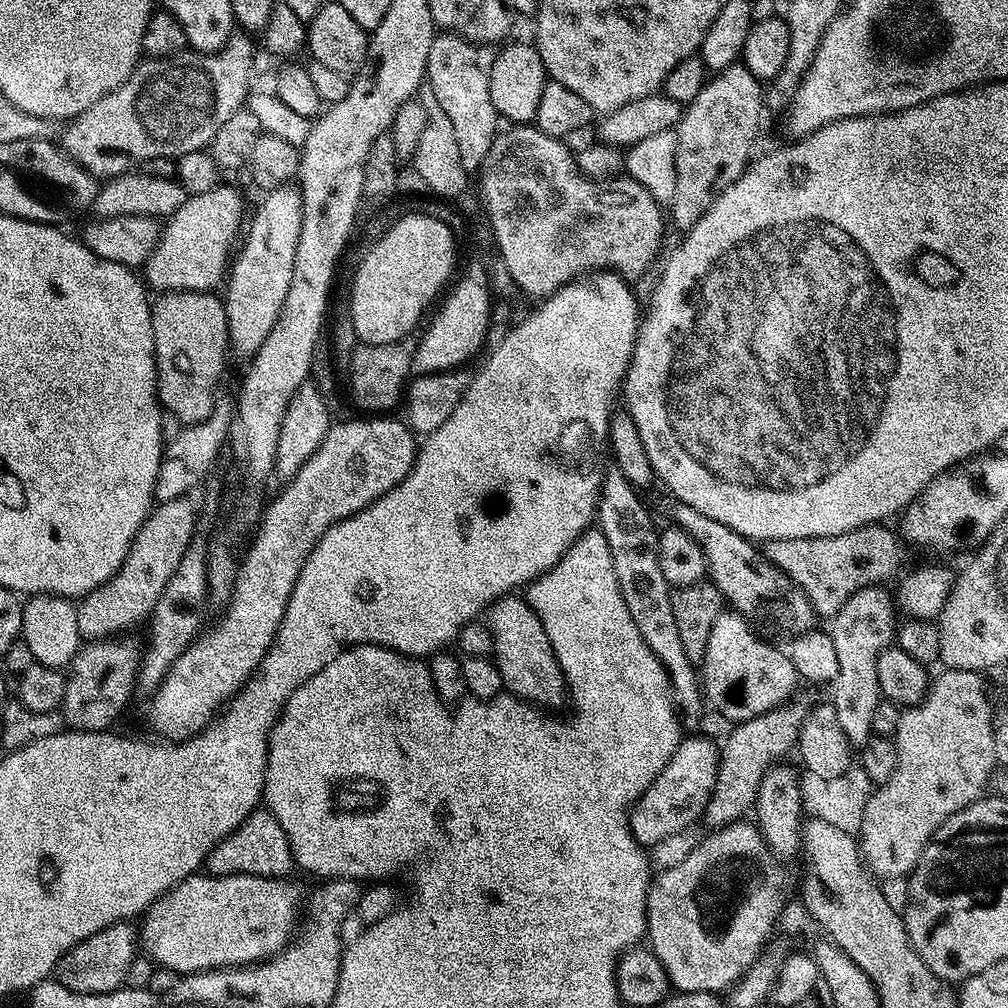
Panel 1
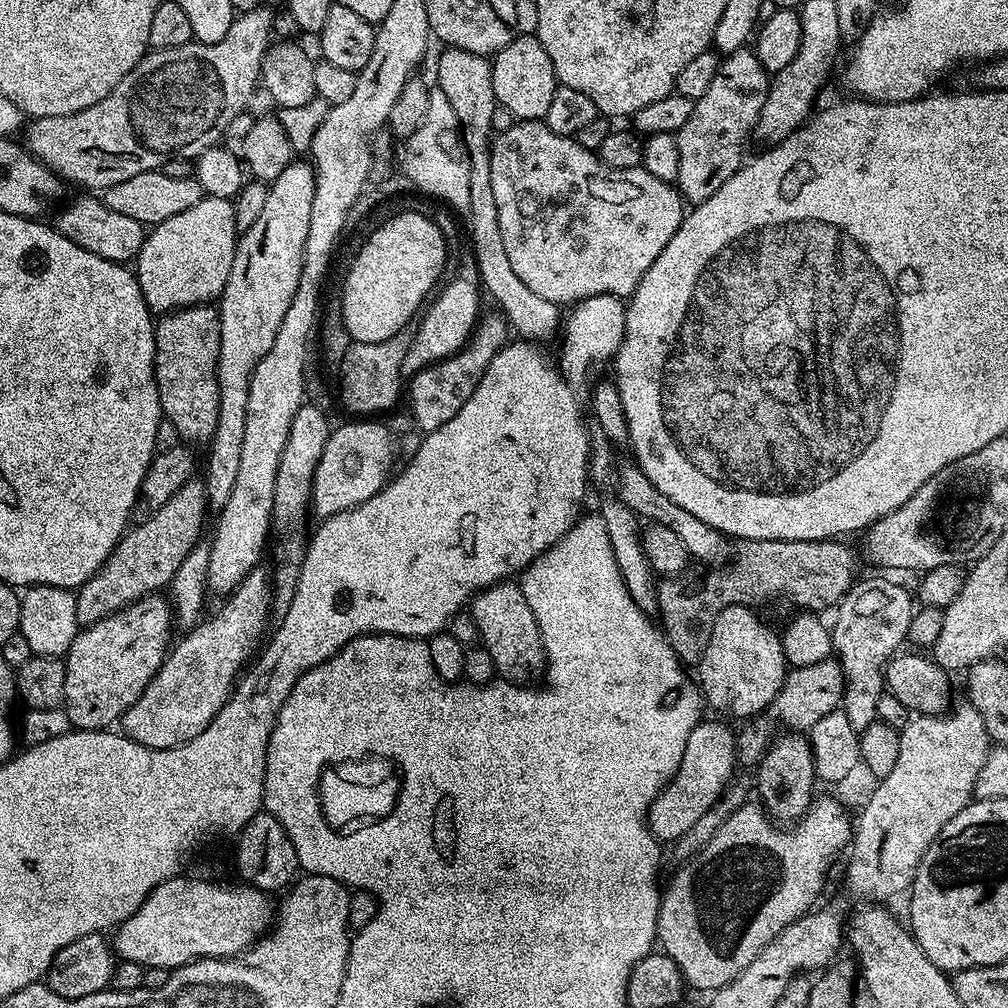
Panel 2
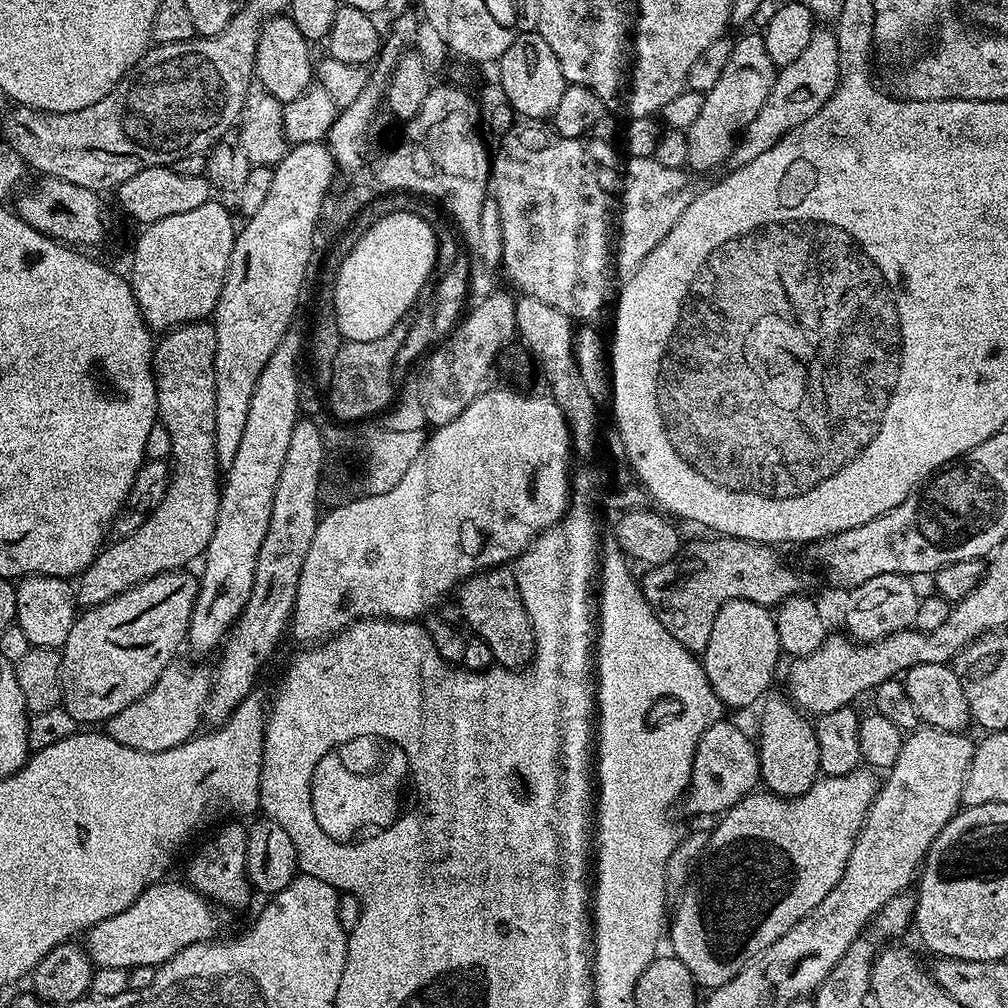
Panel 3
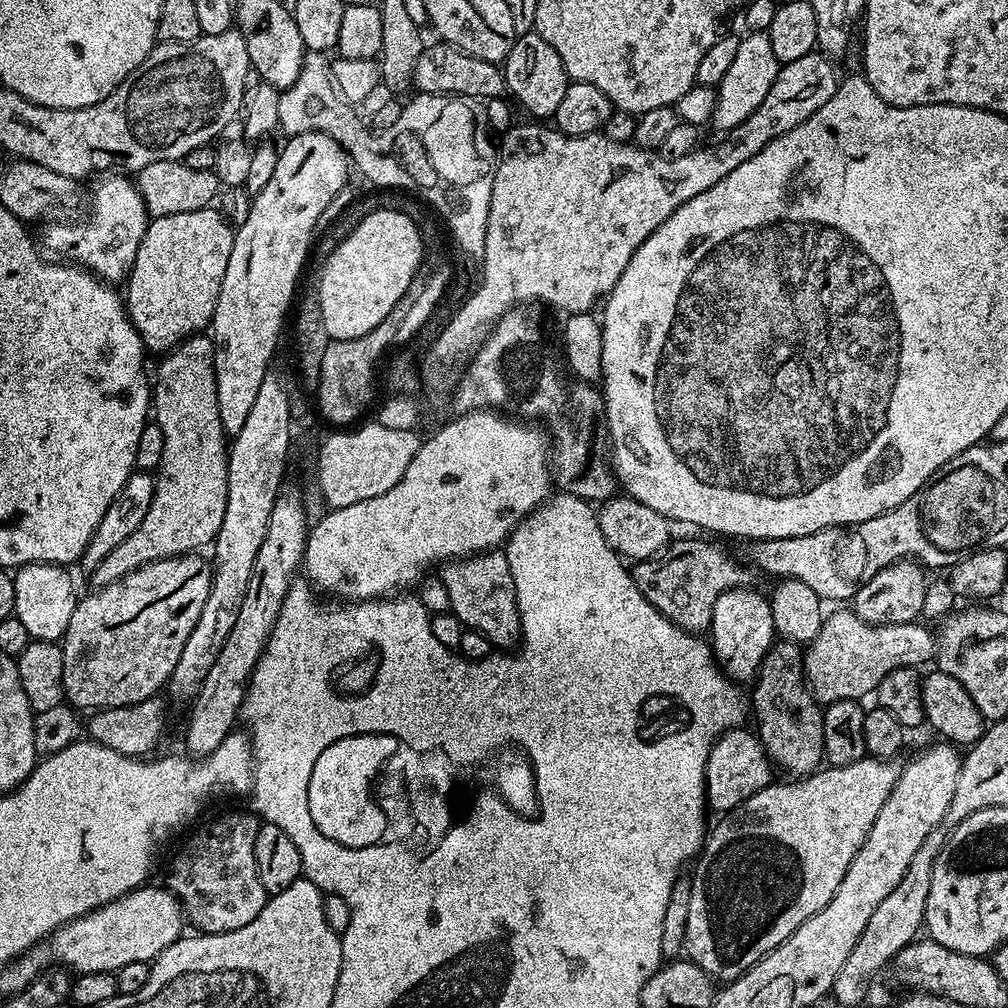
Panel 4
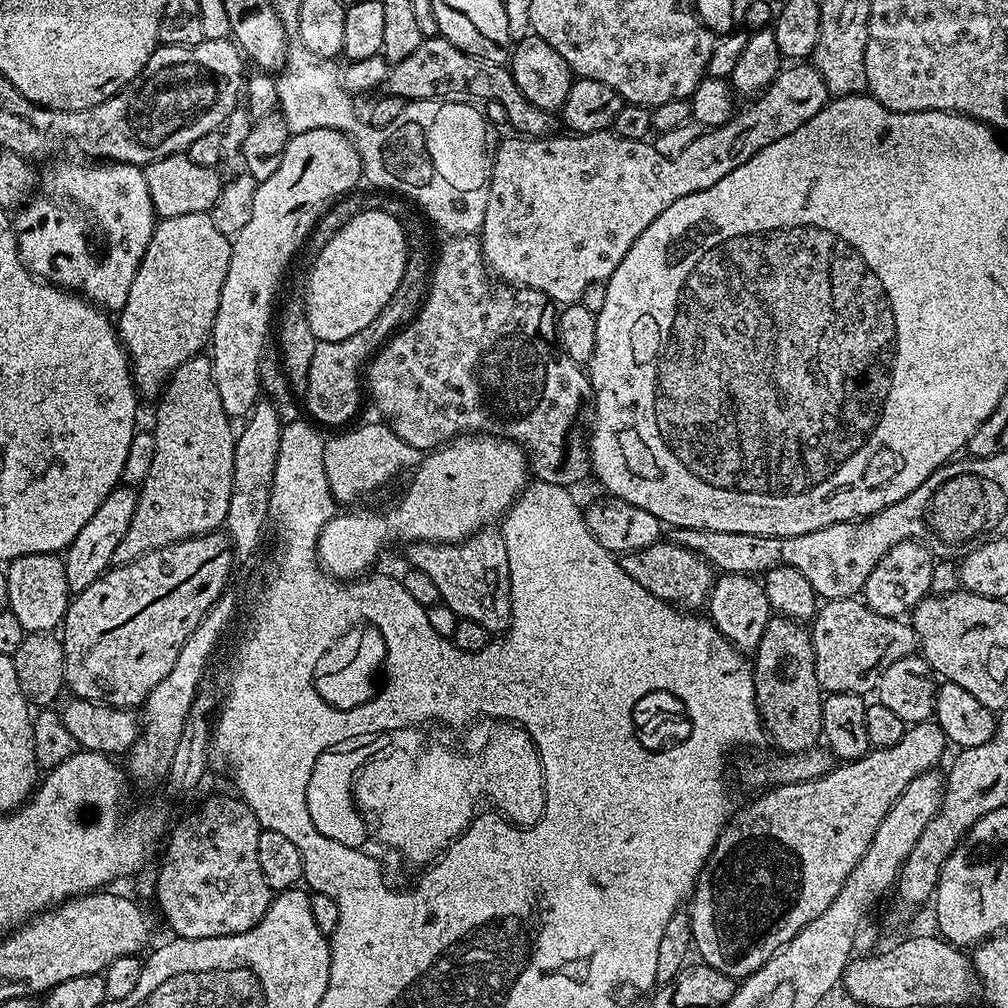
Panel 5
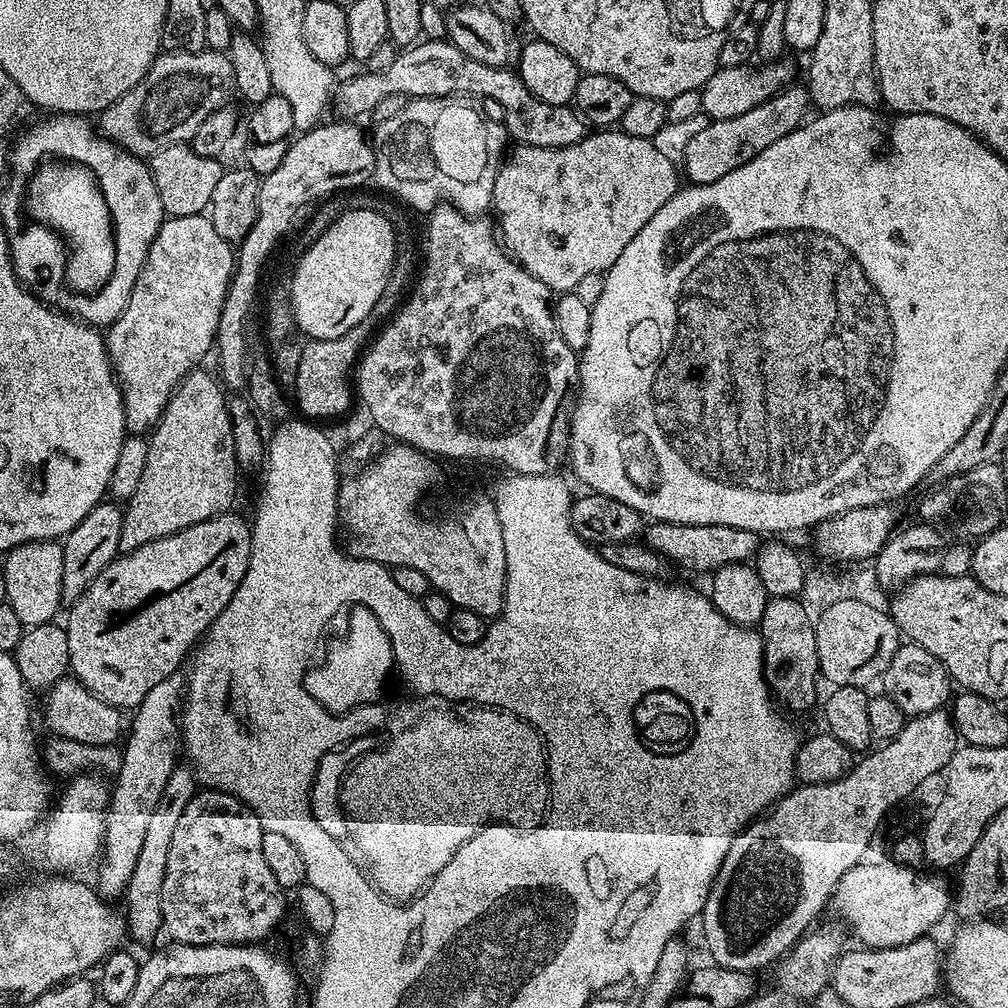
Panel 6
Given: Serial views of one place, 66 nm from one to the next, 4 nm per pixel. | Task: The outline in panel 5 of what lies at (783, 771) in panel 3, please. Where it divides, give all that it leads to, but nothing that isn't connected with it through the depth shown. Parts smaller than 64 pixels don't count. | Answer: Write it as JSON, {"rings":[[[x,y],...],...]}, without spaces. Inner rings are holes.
{"rings":[[[773,615],[766,622],[766,630],[762,630],[762,638],[756,647],[752,677],[756,705],[760,708],[760,722],[767,739],[772,739],[781,753],[817,747],[822,740],[824,696],[814,670],[811,631],[799,620]]]}

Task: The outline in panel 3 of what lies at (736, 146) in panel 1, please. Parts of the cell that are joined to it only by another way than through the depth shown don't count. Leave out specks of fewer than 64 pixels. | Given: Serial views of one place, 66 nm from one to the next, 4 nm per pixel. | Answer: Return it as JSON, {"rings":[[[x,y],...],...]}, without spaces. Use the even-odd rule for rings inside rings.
{"rings":[[[763,35],[744,36],[733,43],[730,58],[714,90],[704,93],[702,110],[694,122],[686,130],[688,138],[688,163],[687,167],[693,173],[712,172],[719,164],[724,164],[735,153],[738,137],[741,132],[758,118],[758,110],[766,102],[766,94],[776,81],[778,69],[776,63],[766,51],[766,42]]]}

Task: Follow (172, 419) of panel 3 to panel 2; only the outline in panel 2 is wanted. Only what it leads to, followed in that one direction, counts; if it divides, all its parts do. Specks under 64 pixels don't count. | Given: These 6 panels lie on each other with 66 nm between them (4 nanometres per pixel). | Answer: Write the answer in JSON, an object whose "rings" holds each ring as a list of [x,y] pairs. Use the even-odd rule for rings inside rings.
{"rings":[[[196,304],[193,308],[177,308],[176,311],[161,315],[155,321],[156,334],[156,385],[160,395],[160,411],[163,419],[174,422],[181,441],[212,439],[218,426],[220,395],[216,363],[220,353],[220,313],[215,307]],[[193,478],[182,486],[182,490],[178,490],[178,494],[174,494],[174,498],[170,498],[170,502],[166,502],[166,506],[162,506],[162,510],[129,527],[103,566],[84,585],[75,589],[77,625],[97,624],[144,596],[167,589],[178,566],[182,566],[190,550],[201,543],[204,519],[209,519],[209,516],[203,479]]]}

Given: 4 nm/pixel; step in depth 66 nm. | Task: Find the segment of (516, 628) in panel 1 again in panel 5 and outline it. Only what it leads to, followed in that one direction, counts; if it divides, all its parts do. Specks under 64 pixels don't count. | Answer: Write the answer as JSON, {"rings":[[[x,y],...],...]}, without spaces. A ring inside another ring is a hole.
{"rings":[[[482,528],[463,542],[437,544],[412,542],[407,545],[408,564],[422,570],[438,586],[440,599],[461,620],[486,626],[489,634],[502,634],[512,621],[509,555],[501,529]]]}

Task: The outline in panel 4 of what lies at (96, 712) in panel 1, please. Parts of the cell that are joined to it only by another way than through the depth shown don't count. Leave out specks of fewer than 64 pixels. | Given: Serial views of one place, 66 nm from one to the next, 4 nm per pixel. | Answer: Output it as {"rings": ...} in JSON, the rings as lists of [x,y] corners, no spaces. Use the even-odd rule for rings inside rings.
{"rings":[[[203,555],[171,556],[150,562],[110,586],[89,591],[85,600],[77,599],[74,614],[70,614],[70,626],[62,637],[62,682],[67,703],[73,709],[125,708],[153,699],[159,693],[156,691],[167,685],[210,594],[213,565],[200,556]]]}

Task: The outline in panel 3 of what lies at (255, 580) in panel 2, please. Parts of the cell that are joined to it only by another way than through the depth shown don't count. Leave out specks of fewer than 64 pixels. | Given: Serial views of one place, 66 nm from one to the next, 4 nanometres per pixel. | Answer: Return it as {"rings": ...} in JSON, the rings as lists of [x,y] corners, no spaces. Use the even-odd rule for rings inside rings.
{"rings":[[[192,664],[176,667],[162,670],[158,682],[146,695],[106,721],[107,734],[114,742],[122,742],[130,750],[161,752],[182,746],[201,731],[204,707],[212,692],[213,673]]]}

